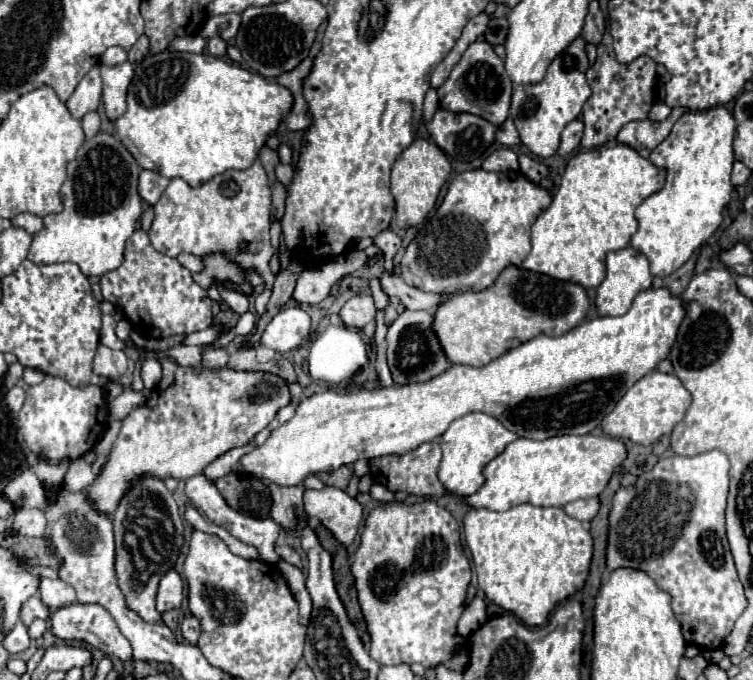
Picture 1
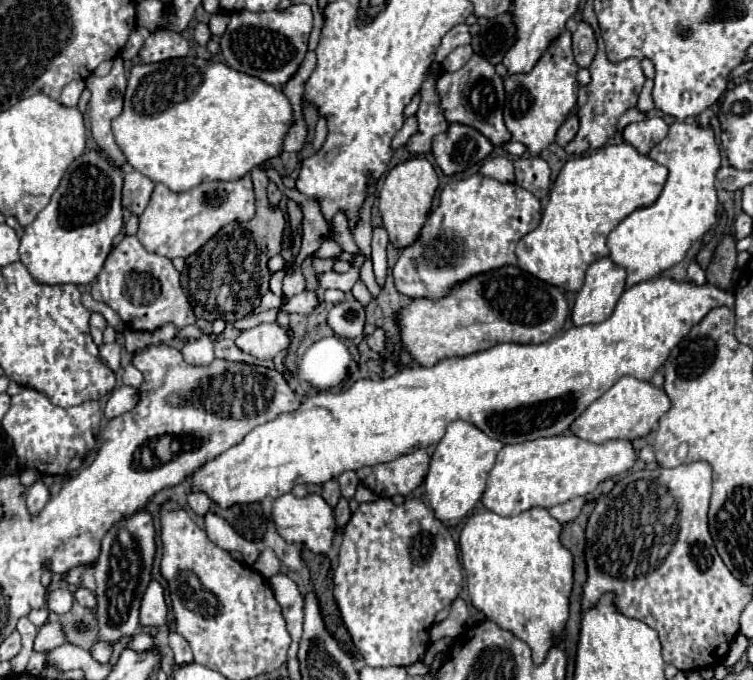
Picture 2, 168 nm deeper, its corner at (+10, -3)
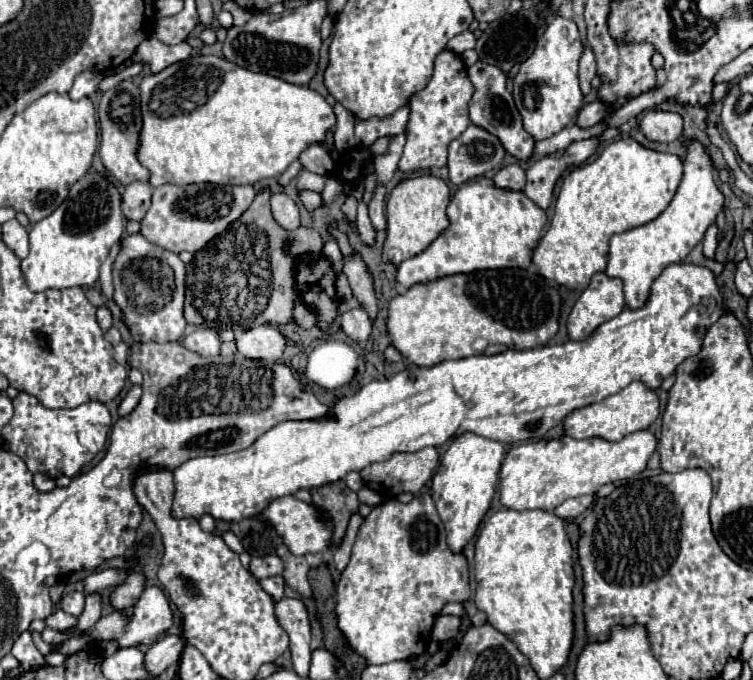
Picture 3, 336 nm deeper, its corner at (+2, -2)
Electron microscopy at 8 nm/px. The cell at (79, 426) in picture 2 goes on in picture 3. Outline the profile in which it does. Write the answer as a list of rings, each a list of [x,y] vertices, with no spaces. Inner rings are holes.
[[[21,392],[15,400],[15,414],[7,426],[1,428],[1,436],[7,448],[25,460],[29,472],[43,472],[51,478],[77,476],[81,468],[103,450],[111,430],[111,414],[101,402],[87,402],[71,410],[49,410],[39,404],[31,394]]]

